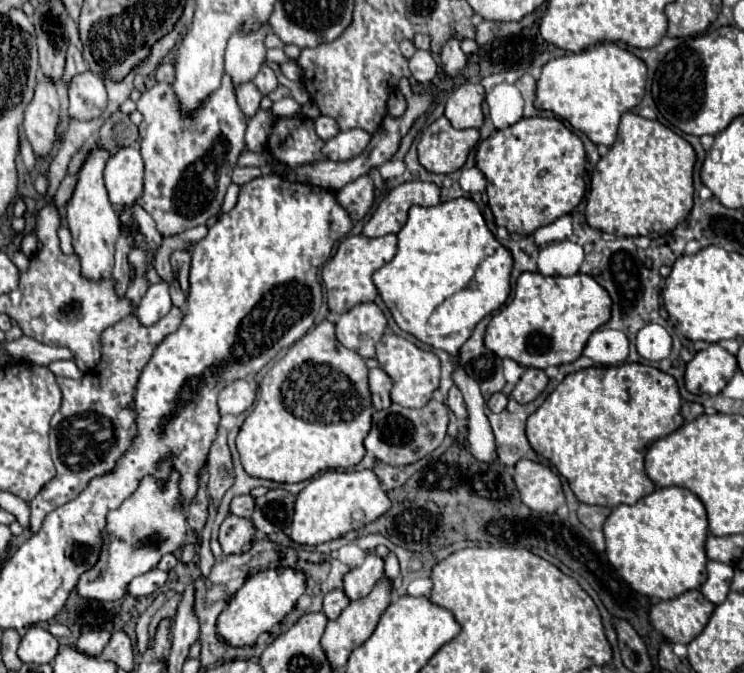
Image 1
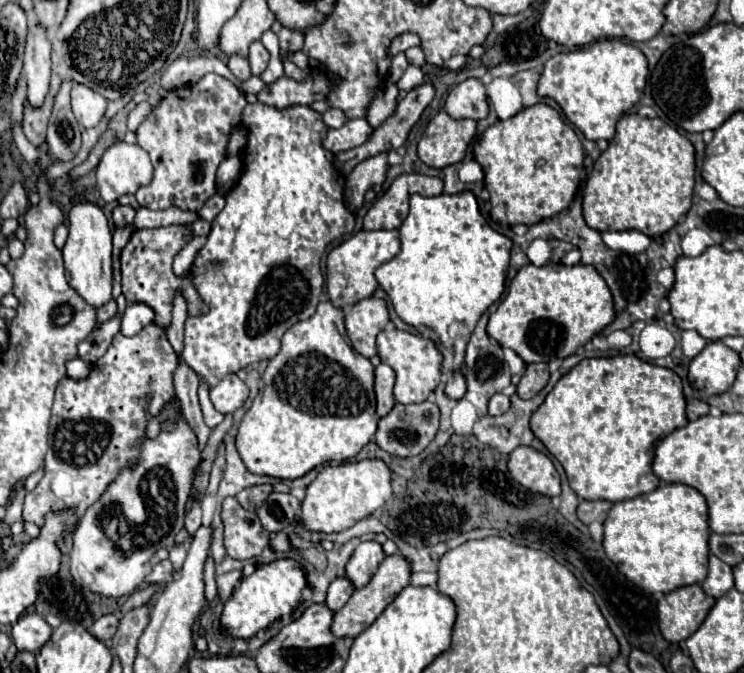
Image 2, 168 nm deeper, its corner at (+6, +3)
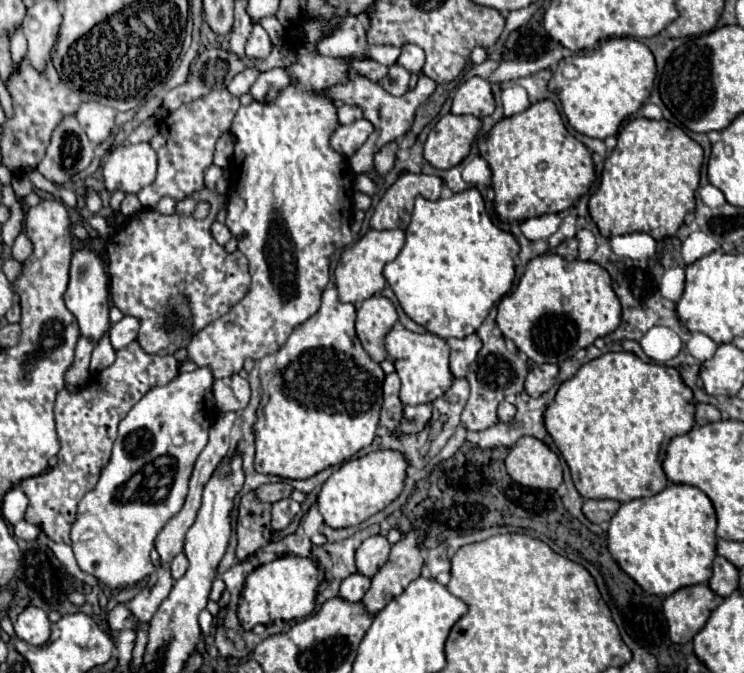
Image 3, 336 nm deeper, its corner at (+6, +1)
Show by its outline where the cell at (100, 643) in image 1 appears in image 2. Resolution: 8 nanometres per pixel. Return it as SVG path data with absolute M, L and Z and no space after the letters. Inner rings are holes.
M106 614L106 616L98 618L98 620L92 624L90 634L92 634L96 640L100 640L100 642L106 644L106 642L112 638L112 634L116 632L116 626L118 626L118 616Z

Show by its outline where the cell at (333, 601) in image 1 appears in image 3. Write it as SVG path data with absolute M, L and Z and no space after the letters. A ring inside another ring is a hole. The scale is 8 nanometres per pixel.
M352 574L352 576L348 576L342 582L338 596L342 596L348 602L358 602L358 600L364 598L364 594L368 592L368 588L370 588L370 578L368 576L364 576L364 574Z

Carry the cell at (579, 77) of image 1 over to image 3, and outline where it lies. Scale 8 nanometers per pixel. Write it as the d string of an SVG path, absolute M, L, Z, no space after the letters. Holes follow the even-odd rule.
M610 38L594 52L562 60L556 68L552 68L552 72L550 90L560 96L568 124L580 134L604 140L608 136L616 136L622 120L632 116L650 96L656 80L656 62L644 42L636 38ZM564 64L574 64L578 68L578 78L568 80L562 74Z

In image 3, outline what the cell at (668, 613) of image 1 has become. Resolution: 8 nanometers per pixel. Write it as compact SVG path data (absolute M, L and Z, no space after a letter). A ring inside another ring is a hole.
M708 584L686 586L664 600L664 616L668 622L670 640L676 644L690 642L706 624L712 610L724 602Z

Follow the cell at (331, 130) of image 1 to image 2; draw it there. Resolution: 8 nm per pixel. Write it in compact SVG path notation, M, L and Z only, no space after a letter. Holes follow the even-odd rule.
M328 108L328 110L322 114L322 118L324 118L324 124L326 124L328 128L340 128L340 126L346 122L344 112L342 112L342 110L336 110L336 108Z

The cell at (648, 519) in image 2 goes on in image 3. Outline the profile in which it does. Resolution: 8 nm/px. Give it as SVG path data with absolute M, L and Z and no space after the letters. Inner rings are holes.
M668 484L656 496L624 502L608 528L612 558L648 594L662 596L710 580L716 540L716 512L710 498L700 488L686 484Z

